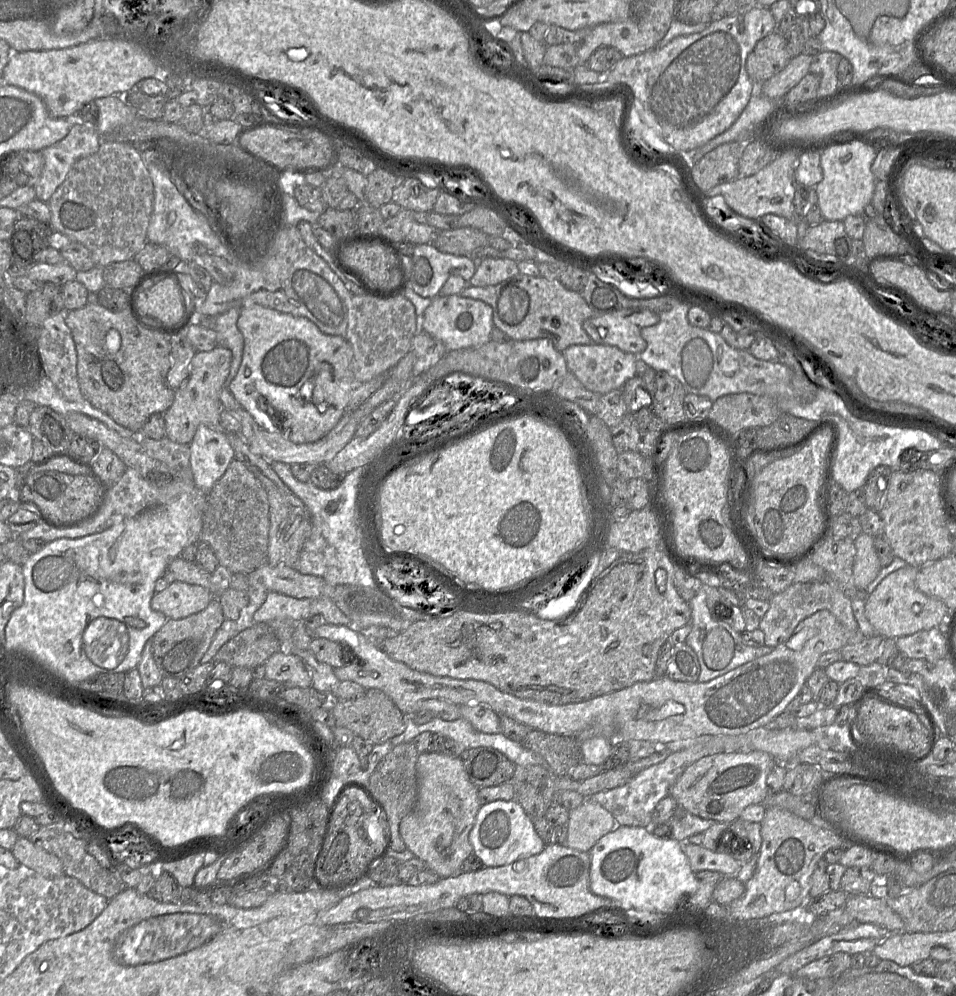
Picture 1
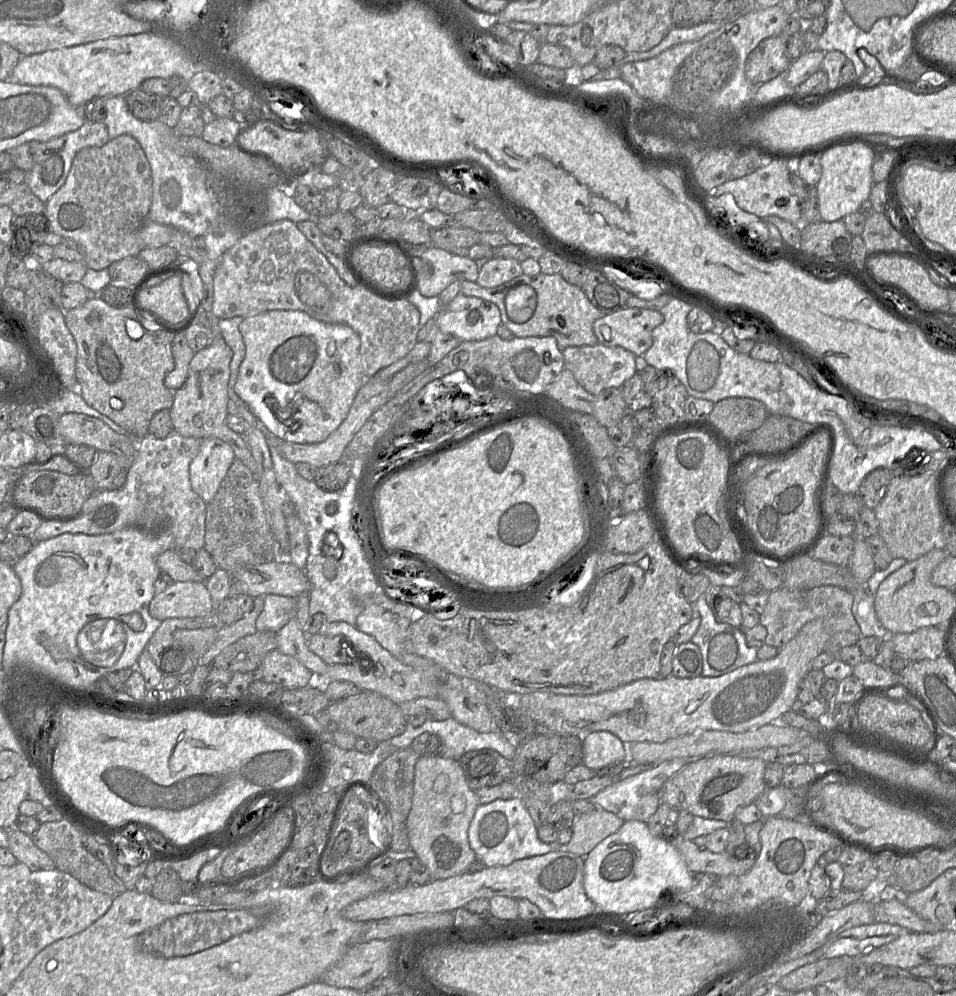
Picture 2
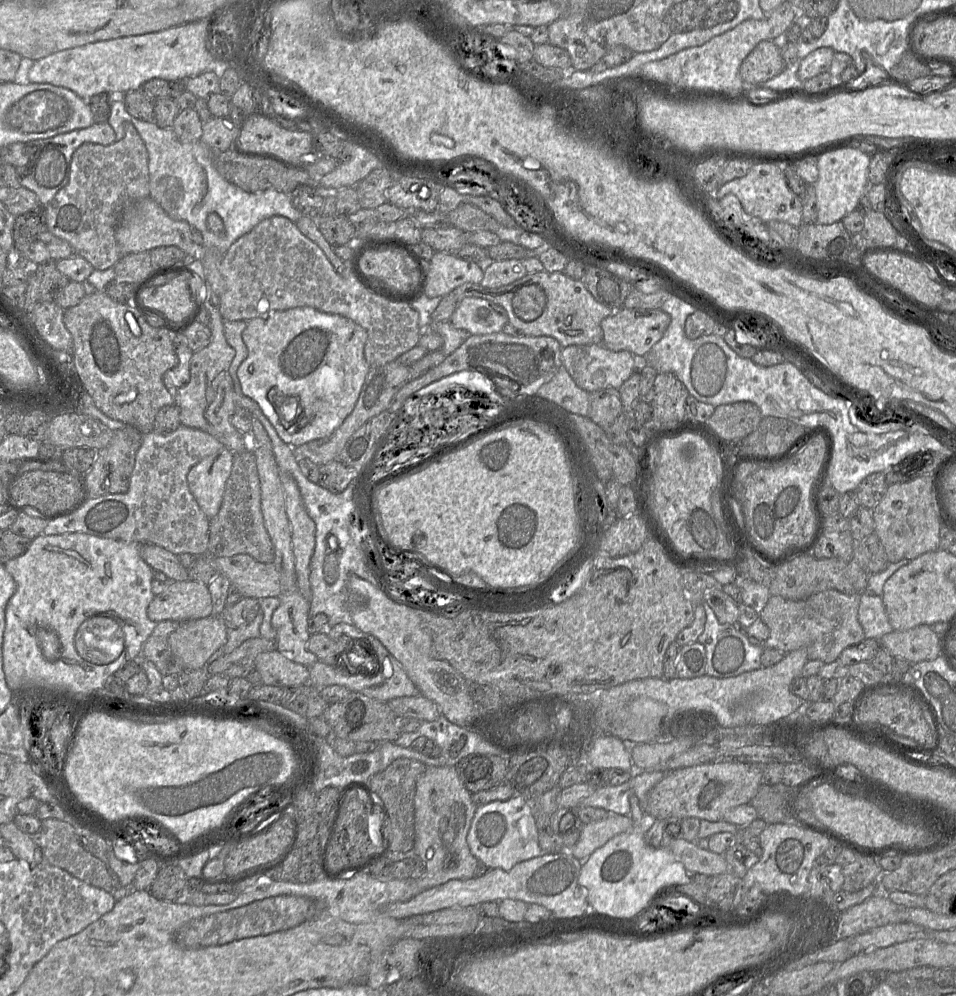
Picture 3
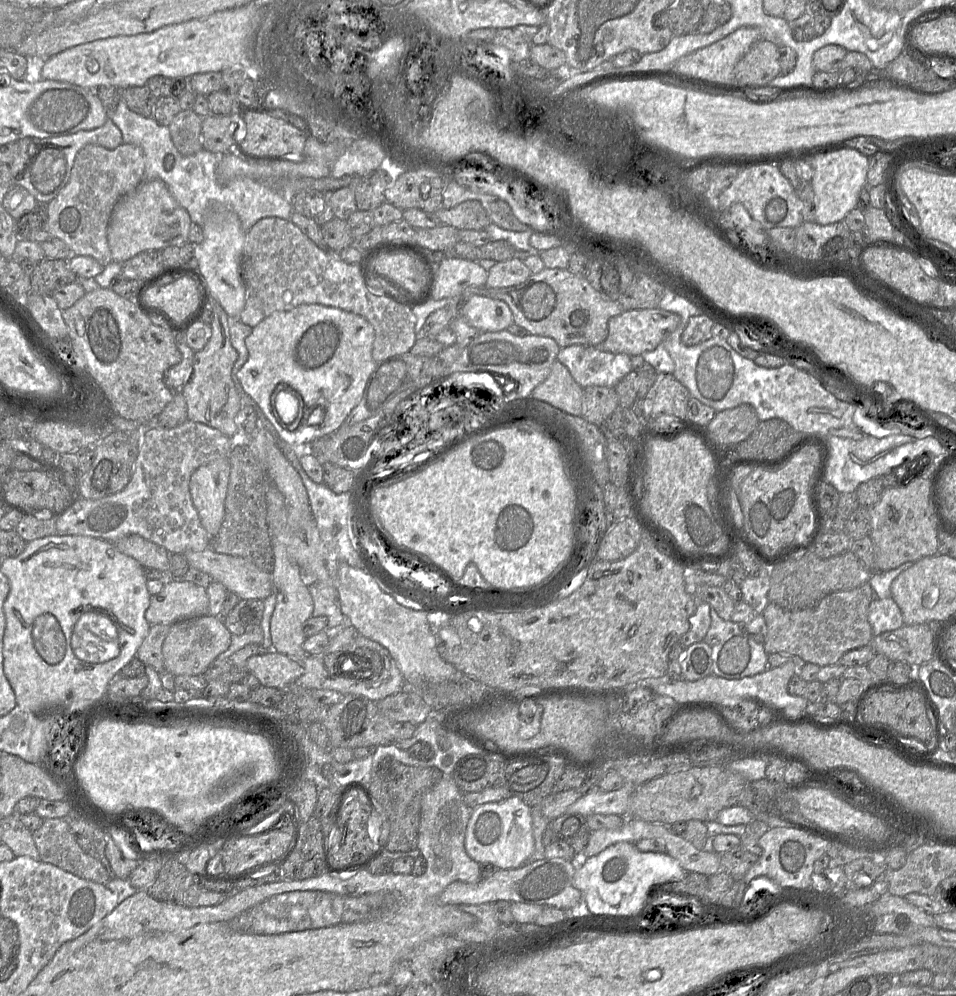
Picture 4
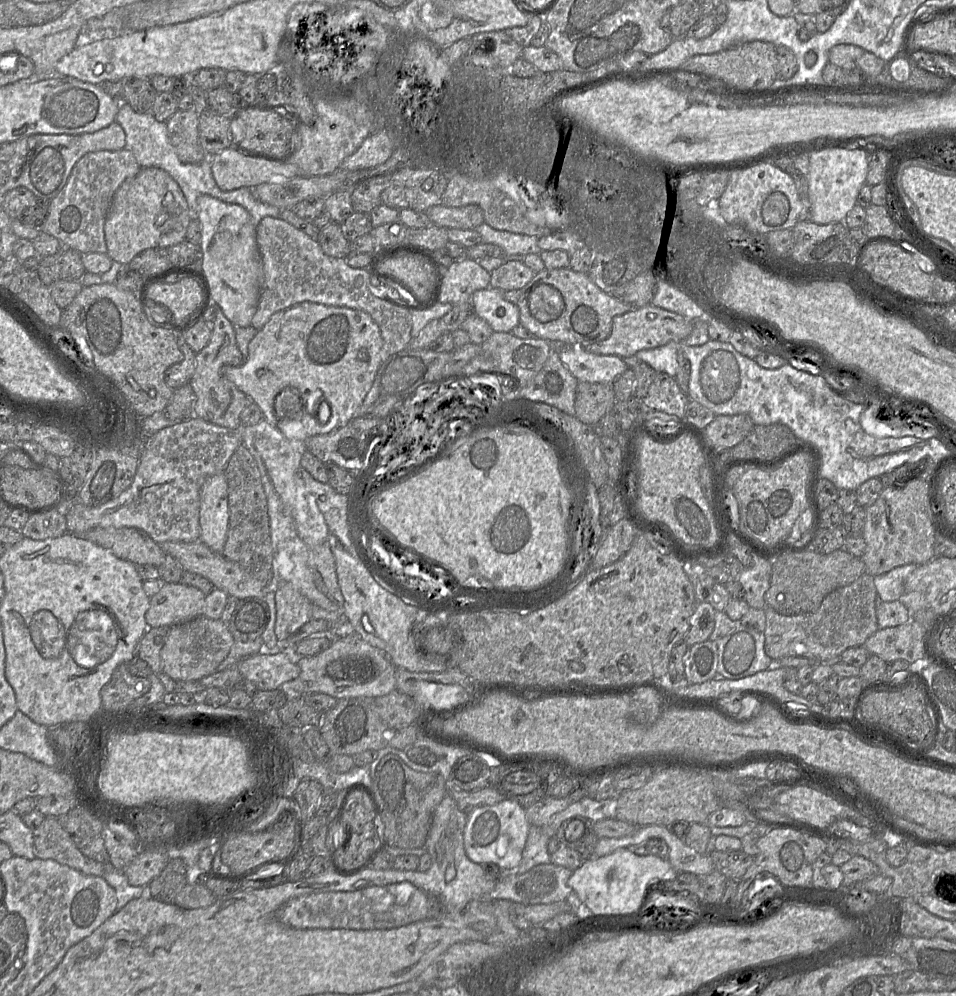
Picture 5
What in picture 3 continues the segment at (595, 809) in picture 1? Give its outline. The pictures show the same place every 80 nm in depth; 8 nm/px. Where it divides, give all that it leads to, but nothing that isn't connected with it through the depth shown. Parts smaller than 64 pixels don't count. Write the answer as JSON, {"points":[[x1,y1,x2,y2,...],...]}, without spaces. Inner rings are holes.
{"points":[[608,813,608,816,602,820,585,824,576,845,566,850,577,859,589,858,595,850,605,845,611,838,631,829,632,820,629,816]]}

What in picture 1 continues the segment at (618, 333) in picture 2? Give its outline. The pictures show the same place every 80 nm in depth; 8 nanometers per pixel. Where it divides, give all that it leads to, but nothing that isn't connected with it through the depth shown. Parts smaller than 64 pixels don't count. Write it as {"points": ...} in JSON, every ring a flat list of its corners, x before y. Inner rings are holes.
{"points":[[629,308,590,317,583,322,583,329,593,343,615,346,624,352,639,355,646,349,646,341,641,336,641,329,658,322,658,313,647,308]]}

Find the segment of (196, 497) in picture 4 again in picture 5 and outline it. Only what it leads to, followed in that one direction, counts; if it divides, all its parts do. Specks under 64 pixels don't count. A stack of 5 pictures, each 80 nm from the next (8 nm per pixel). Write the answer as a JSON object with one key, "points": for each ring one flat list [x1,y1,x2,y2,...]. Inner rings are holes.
{"points":[[224,473,206,479,200,490,200,541,217,553,223,552,229,525,228,486]]}

